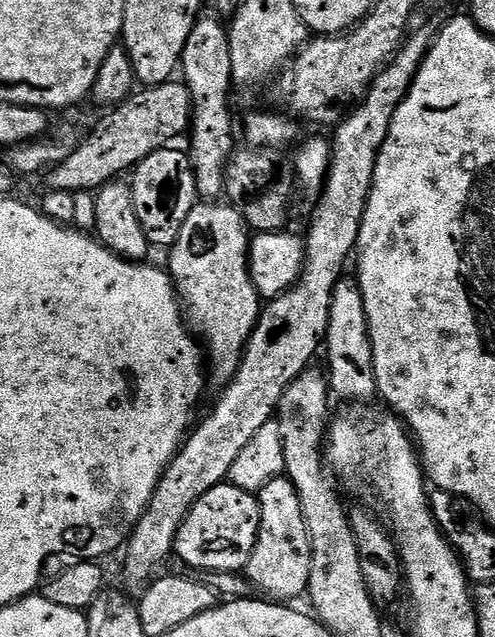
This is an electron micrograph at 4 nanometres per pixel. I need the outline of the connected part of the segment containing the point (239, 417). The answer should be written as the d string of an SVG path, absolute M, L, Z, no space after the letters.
M416 29L408 34L398 53L393 54L389 64L369 84L361 104L336 126L334 133L337 134L331 137L329 150L329 174L325 176L325 186L316 198L309 234L303 237L305 267L301 278L262 308L235 375L220 390L221 398L214 403L213 410L202 421L200 418L196 422L195 428L186 436L185 444L163 471L155 487L155 495L151 495L151 503L147 503L139 523L135 523L133 534L123 546L125 566L121 569L121 577L125 580L123 589L126 594L144 593L150 581L158 576L157 568L168 557L174 556L179 527L183 527L183 519L187 519L191 507L195 507L207 491L228 478L243 447L251 443L251 438L264 425L274 420L283 391L287 391L287 387L291 387L291 383L295 383L295 379L314 364L313 356L322 352L331 299L338 281L346 272L349 256L351 261L357 248L377 156L387 139L391 119L413 86L415 75L433 43L434 30Z

